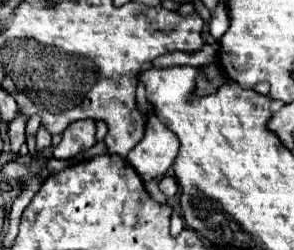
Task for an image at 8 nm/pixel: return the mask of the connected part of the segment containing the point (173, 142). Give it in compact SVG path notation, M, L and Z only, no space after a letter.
M151 116L143 140L127 154L127 160L133 160L131 166L137 170L141 180L149 182L163 176L171 168L177 152L177 136L169 128L165 128L161 120L157 120L157 116Z

